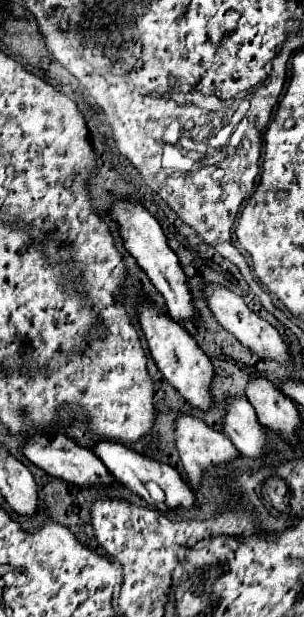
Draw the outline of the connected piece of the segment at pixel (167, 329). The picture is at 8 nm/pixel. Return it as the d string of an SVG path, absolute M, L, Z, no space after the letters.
M144 304L138 310L140 316L140 324L142 324L142 332L148 340L148 348L150 354L156 362L156 366L160 368L160 372L164 374L164 378L180 392L182 398L186 398L186 402L202 412L212 410L214 402L212 402L212 382L214 382L214 366L208 360L208 356L198 348L198 344L194 342L194 338L172 318L168 318L168 314L158 312L152 304Z

